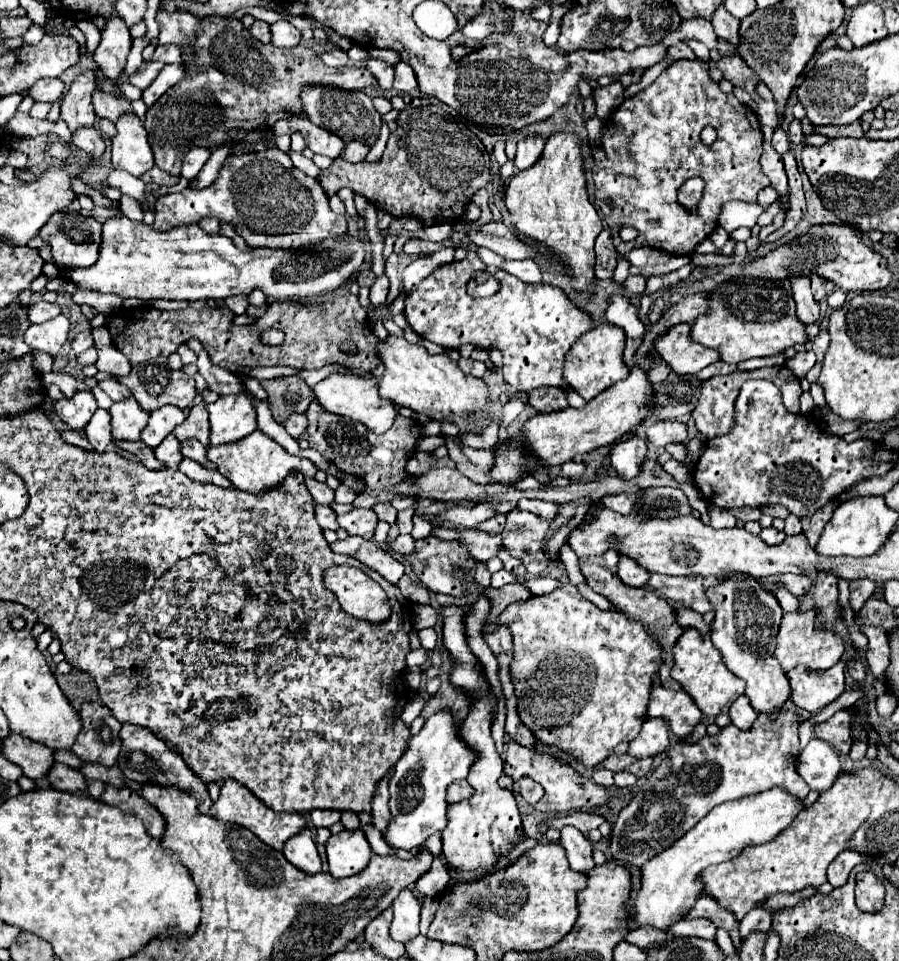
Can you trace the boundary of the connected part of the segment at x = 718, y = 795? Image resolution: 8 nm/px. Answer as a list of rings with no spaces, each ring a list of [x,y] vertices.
[[[777,710],[775,718],[769,714],[757,714],[757,722],[749,730],[739,730],[729,724],[721,728],[717,736],[705,736],[697,744],[677,742],[671,750],[667,750],[661,764],[645,778],[637,796],[625,806],[613,826],[611,836],[611,854],[615,860],[625,866],[641,866],[651,856],[661,854],[665,848],[673,846],[687,830],[691,830],[703,816],[707,816],[717,804],[727,800],[739,800],[749,794],[757,794],[769,790],[773,786],[781,786],[795,794],[797,798],[805,798],[809,794],[809,786],[799,778],[795,770],[795,760],[799,754],[799,716],[791,710]]]

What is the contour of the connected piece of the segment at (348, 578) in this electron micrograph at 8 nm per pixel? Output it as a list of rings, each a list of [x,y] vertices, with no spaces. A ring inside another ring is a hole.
[[[333,566],[325,572],[325,586],[337,596],[341,608],[347,614],[371,622],[383,622],[389,618],[385,592],[361,570],[349,566]]]

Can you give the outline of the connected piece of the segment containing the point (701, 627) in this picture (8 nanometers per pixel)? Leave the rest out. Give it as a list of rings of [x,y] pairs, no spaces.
[[[677,608],[677,622],[683,626],[683,628],[697,628],[701,634],[707,634],[707,628],[709,624],[703,620],[701,614],[689,610],[689,608]]]

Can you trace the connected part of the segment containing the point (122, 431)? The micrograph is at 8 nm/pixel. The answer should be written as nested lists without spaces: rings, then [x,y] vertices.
[[[135,398],[115,402],[109,414],[111,414],[111,434],[115,440],[139,440],[145,424],[149,422],[149,412],[141,410]]]

